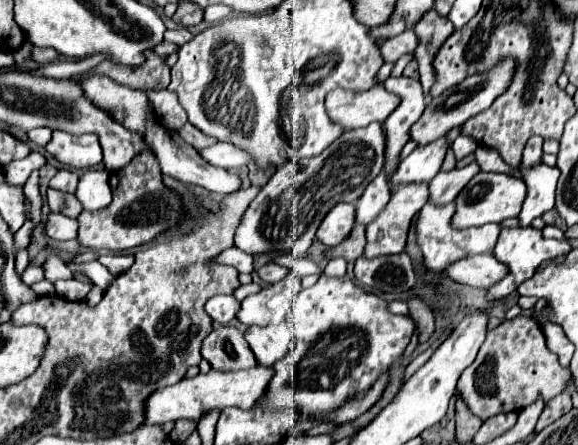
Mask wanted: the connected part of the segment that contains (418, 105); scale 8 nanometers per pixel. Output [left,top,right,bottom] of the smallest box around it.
[383,77,425,179]

